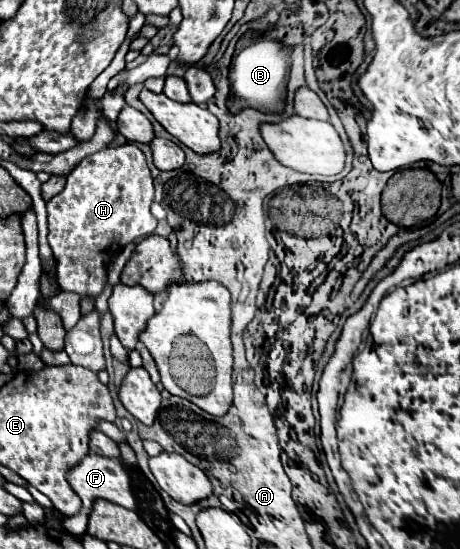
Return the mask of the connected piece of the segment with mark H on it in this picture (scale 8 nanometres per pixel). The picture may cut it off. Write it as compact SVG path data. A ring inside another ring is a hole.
M133 145L121 147L105 147L91 157L85 157L67 177L67 183L59 195L55 195L47 203L49 213L49 245L57 259L57 281L63 291L79 293L81 297L91 295L97 297L107 283L107 263L111 261L113 249L109 247L123 247L139 237L147 237L155 231L157 219L151 215L153 203L153 177L149 165L145 161L143 151Z

